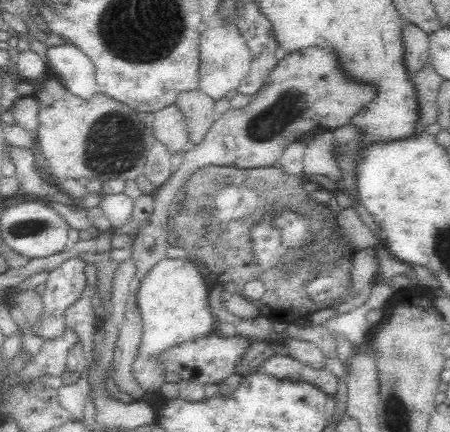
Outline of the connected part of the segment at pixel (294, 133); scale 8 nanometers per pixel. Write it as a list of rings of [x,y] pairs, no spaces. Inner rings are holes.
[[[304,47],[294,53],[286,53],[282,58],[278,59],[278,63],[274,65],[274,69],[270,71],[270,75],[266,77],[264,85],[250,96],[250,103],[246,107],[240,109],[230,109],[226,113],[218,115],[218,119],[212,124],[209,132],[206,134],[204,141],[195,146],[190,146],[185,153],[184,161],[173,174],[158,187],[154,192],[154,212],[150,217],[149,225],[141,227],[134,237],[136,237],[136,245],[134,245],[134,262],[136,262],[136,277],[130,283],[130,297],[127,299],[125,309],[125,320],[119,328],[119,336],[117,339],[113,360],[114,363],[114,381],[116,385],[130,393],[134,399],[139,402],[144,395],[144,390],[138,386],[134,374],[132,374],[132,365],[135,361],[140,346],[140,337],[142,337],[142,318],[138,314],[138,306],[134,306],[134,297],[137,295],[138,287],[146,273],[151,267],[165,259],[169,244],[167,241],[167,224],[169,217],[172,215],[173,206],[178,201],[177,193],[181,187],[190,179],[190,176],[200,169],[200,167],[209,165],[218,166],[236,166],[240,169],[252,169],[272,167],[277,165],[282,157],[284,150],[295,141],[301,140],[304,136],[314,132],[332,129],[335,130],[343,125],[351,123],[353,117],[364,110],[364,107],[376,97],[377,87],[374,85],[364,85],[364,83],[356,83],[354,79],[350,79],[342,69],[340,63],[336,59],[336,55],[332,51],[328,51],[326,47]]]

